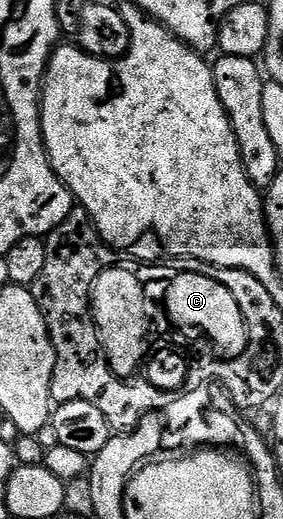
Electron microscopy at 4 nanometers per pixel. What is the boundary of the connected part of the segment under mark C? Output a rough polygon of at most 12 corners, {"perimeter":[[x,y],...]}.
{"perimeter":[[193,270],[171,292],[177,320],[199,324],[229,360],[243,354],[243,306]]}

